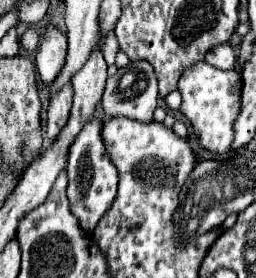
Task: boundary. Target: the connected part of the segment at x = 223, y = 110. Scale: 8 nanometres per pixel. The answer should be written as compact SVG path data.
M200 61L194 67L188 67L180 77L178 91L182 95L182 105L178 111L194 127L200 147L218 155L226 155L230 151L230 145L234 139L234 121L238 119L238 113L240 113L238 87L240 87L238 71L220 71L216 67L210 67L206 61Z

